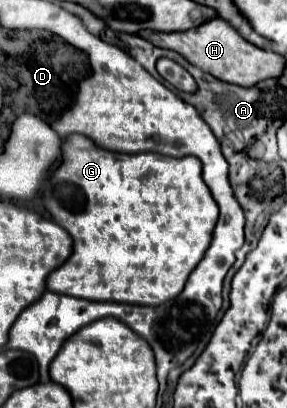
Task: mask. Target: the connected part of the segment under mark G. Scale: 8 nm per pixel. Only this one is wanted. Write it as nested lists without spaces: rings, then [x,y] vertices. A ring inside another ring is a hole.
[[[71,134],[63,142],[63,160],[55,168],[55,172],[51,172],[51,178],[47,180],[47,188],[43,188],[43,196],[41,198],[43,198],[45,208],[55,218],[55,222],[59,226],[63,226],[71,234],[71,238],[73,238],[73,252],[67,258],[67,262],[63,262],[57,270],[53,270],[49,274],[49,278],[47,278],[47,290],[57,292],[57,294],[75,296],[75,298],[85,298],[85,300],[97,300],[97,302],[125,302],[125,304],[159,306],[159,304],[167,302],[167,300],[175,298],[183,290],[189,274],[195,270],[195,266],[205,256],[205,252],[207,252],[207,248],[211,244],[213,228],[215,228],[217,218],[219,218],[219,206],[213,200],[207,184],[201,178],[201,162],[195,156],[171,158],[171,156],[161,156],[161,154],[153,154],[153,152],[119,154],[119,152],[111,152],[111,150],[105,150],[105,148],[95,146],[91,138],[81,136],[81,134]]]

